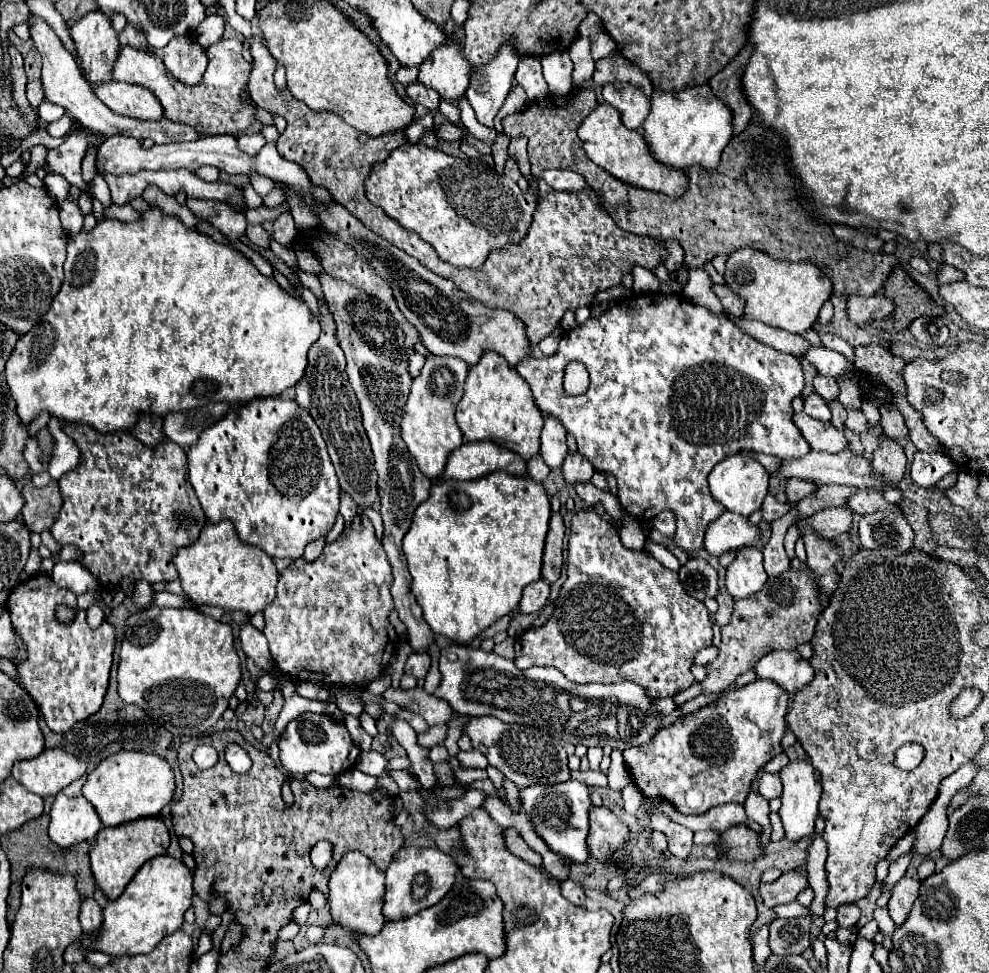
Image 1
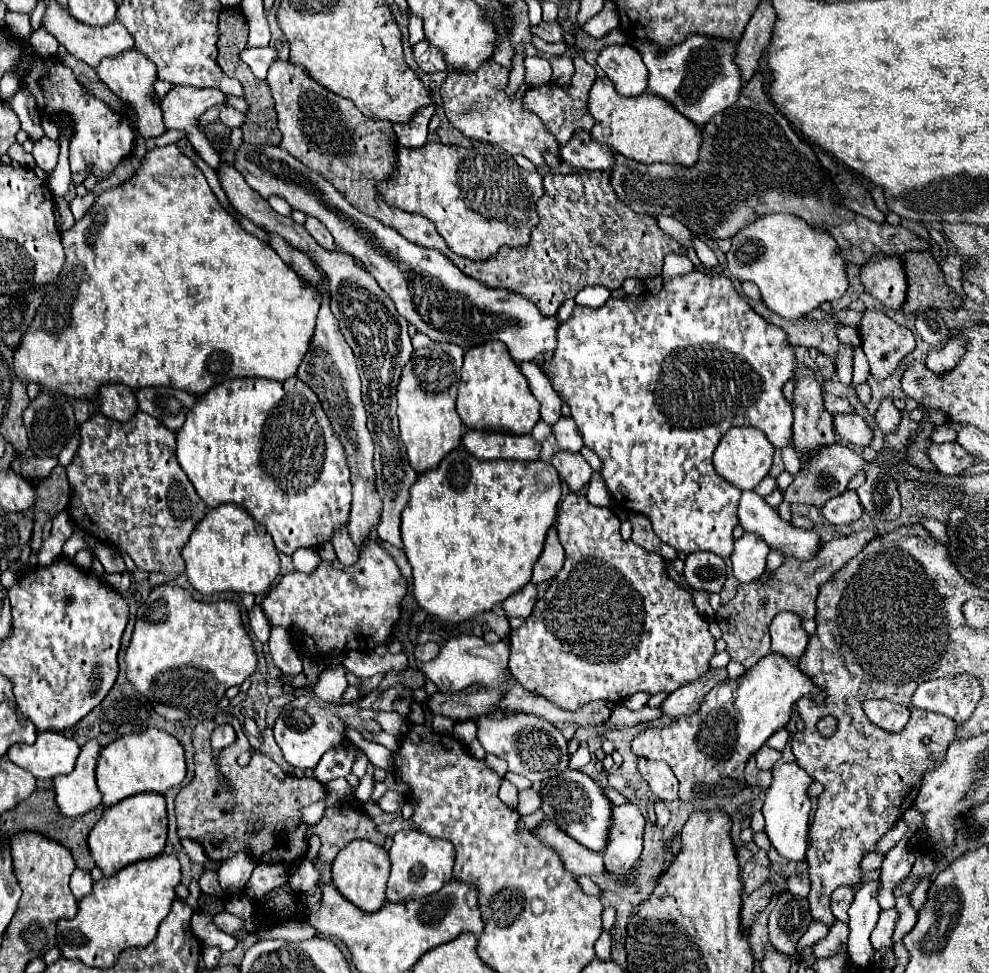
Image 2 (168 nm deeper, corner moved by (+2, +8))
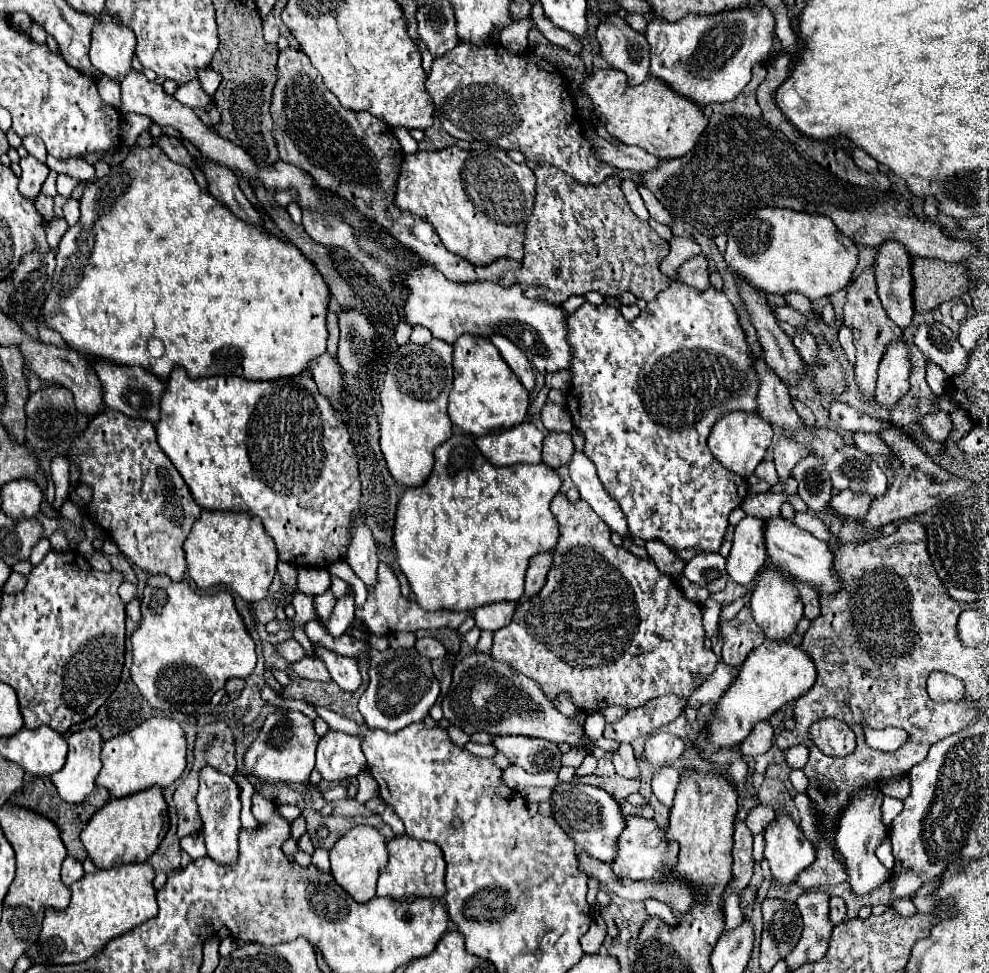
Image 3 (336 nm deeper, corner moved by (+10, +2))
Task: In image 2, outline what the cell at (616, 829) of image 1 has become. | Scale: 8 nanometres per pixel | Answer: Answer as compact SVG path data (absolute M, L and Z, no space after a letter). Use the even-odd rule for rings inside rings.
M625 803L613 807L613 825L603 853L605 867L611 873L625 873L637 863L643 849L643 829L645 819L637 805Z

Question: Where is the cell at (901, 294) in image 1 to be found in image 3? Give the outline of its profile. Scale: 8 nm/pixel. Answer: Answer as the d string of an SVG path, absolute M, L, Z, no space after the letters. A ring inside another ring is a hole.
M911 257L911 275L913 309L917 313L929 313L945 301L961 299L961 295L971 287L967 271L961 263Z

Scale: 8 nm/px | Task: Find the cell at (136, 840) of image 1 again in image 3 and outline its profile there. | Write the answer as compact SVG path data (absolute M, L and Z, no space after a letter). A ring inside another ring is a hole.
M147 789L145 793L133 793L121 801L111 799L101 813L95 813L81 831L81 841L97 869L111 869L125 863L145 863L161 843L163 811L167 809L161 789Z

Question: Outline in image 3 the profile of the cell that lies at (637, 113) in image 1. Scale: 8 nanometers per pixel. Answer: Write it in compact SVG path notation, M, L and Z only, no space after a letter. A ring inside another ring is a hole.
M607 15L607 21L597 27L599 55L609 67L627 75L627 85L641 85L649 77L649 49L643 33L627 27L625 19Z

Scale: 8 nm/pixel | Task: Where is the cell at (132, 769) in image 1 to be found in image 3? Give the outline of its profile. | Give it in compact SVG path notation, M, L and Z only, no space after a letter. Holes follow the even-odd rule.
M151 717L143 725L127 731L125 735L117 735L103 743L101 761L103 767L95 777L99 787L105 787L111 797L127 797L149 787L169 787L173 785L185 771L185 735L183 729L167 717Z

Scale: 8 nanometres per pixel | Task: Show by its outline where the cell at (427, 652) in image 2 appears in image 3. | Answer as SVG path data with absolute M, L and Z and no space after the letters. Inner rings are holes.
M423 637L423 639L417 639L415 643L415 651L427 659L443 659L445 657L445 647L437 641L437 639L431 639L431 637Z

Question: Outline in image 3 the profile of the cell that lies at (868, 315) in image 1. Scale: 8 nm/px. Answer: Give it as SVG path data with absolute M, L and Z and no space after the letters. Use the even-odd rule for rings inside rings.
M887 241L875 255L873 273L883 309L901 329L905 329L915 313L911 301L913 279L909 253L905 253L899 243Z

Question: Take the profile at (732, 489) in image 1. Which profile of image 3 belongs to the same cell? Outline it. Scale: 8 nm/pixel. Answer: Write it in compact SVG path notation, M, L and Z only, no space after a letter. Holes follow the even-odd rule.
M729 413L727 417L719 419L709 435L709 449L713 457L731 473L749 479L755 467L763 461L765 451L773 439L773 429L767 421L761 421L759 415L745 415L745 413Z

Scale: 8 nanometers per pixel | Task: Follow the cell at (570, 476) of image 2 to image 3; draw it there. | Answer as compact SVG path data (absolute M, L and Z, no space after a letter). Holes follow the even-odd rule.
M549 433L543 441L543 463L549 465L551 469L569 465L573 453L575 449L567 433Z

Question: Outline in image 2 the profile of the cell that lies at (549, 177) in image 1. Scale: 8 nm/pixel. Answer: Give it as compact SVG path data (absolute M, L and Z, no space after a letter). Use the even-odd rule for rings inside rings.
M579 131L565 147L561 147L561 157L565 165L587 171L611 169L613 155L617 153L611 147L605 147L603 143L591 139L591 133L587 131Z

